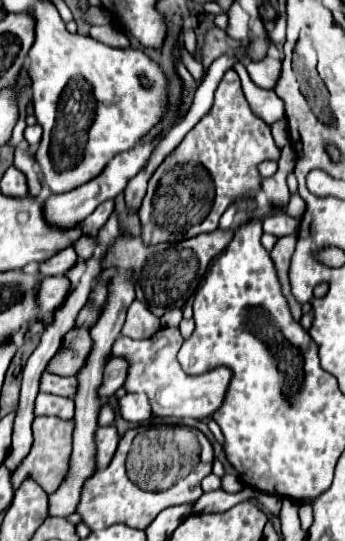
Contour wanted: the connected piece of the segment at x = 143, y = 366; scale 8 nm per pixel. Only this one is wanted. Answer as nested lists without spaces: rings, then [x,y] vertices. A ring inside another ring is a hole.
[[[161,327],[153,337],[143,341],[119,337],[115,341],[115,357],[123,357],[129,363],[123,389],[127,393],[147,395],[151,413],[157,417],[207,419],[219,409],[219,403],[223,403],[223,391],[227,389],[231,373],[227,367],[215,367],[213,371],[201,375],[183,373],[177,361],[177,351],[181,345],[183,337],[177,327]]]

